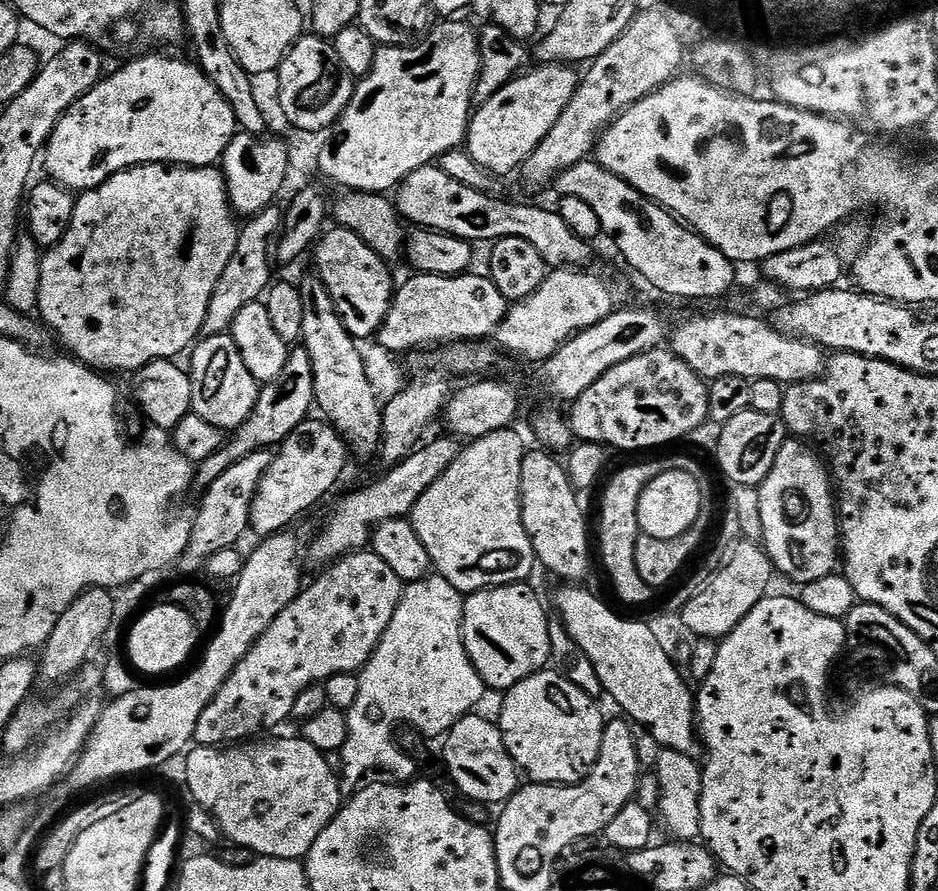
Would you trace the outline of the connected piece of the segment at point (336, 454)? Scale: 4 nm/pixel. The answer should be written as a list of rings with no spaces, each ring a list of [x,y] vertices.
[[[308,418],[304,423],[290,434],[283,444],[279,445],[278,451],[273,455],[272,464],[266,470],[262,482],[256,491],[256,497],[252,503],[251,531],[255,531],[260,538],[272,536],[283,532],[299,518],[303,512],[308,512],[336,483],[344,472],[344,467],[350,461],[350,453],[344,439],[338,435],[336,429],[323,418]]]

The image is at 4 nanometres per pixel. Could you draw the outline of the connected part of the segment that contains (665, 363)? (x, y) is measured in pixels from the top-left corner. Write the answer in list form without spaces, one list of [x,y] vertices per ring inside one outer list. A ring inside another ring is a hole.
[[[657,350],[638,354],[626,362],[618,362],[618,366],[606,370],[606,374],[602,374],[602,378],[598,378],[590,390],[571,401],[570,408],[570,427],[577,441],[603,444],[609,449],[621,448],[624,452],[640,452],[643,448],[660,448],[663,444],[672,444],[698,431],[703,424],[707,425],[708,384],[671,350]]]

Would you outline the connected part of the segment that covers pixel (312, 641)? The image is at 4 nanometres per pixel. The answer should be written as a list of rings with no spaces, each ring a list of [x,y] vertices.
[[[361,550],[359,552],[351,552],[349,556],[342,556],[339,560],[329,563],[327,567],[323,569],[324,572],[321,574],[320,577],[317,578],[316,581],[313,582],[312,585],[305,587],[303,591],[301,591],[300,595],[298,595],[276,618],[274,618],[274,622],[270,623],[269,628],[266,630],[264,634],[256,642],[254,642],[252,649],[250,649],[249,653],[246,654],[244,658],[237,664],[237,668],[233,671],[232,674],[228,678],[226,678],[225,684],[222,686],[220,690],[218,690],[218,694],[213,701],[210,702],[208,706],[204,710],[202,710],[201,718],[198,719],[197,730],[195,734],[195,743],[197,745],[206,747],[206,748],[215,748],[217,746],[232,746],[235,745],[237,742],[248,742],[251,741],[253,738],[260,738],[263,737],[265,734],[263,732],[268,732],[271,728],[276,728],[279,726],[280,723],[283,722],[285,719],[286,721],[291,717],[292,711],[294,710],[294,702],[298,699],[298,694],[302,694],[302,690],[306,690],[312,684],[323,684],[325,680],[330,679],[332,676],[337,676],[338,674],[346,674],[347,672],[356,674],[359,673],[360,669],[364,667],[365,662],[368,661],[369,658],[374,654],[374,650],[378,646],[378,642],[382,638],[382,634],[386,630],[386,626],[390,626],[390,618],[394,618],[394,610],[398,610],[398,602],[400,601],[400,596],[403,594],[405,590],[405,585],[400,581],[398,578],[398,574],[394,574],[394,570],[390,570],[390,566],[386,566],[386,562],[382,562],[382,558],[378,558],[378,554],[371,550]]]

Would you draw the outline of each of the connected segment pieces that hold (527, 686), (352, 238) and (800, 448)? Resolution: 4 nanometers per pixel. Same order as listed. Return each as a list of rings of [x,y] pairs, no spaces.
[[[555,670],[535,672],[530,678],[507,689],[503,696],[504,705],[500,708],[498,727],[517,769],[523,775],[525,772],[529,781],[538,784],[577,784],[586,779],[598,762],[598,754],[602,750],[606,716],[600,713],[600,704]]]
[[[339,226],[329,227],[314,245],[316,268],[320,281],[326,286],[336,312],[346,330],[357,342],[365,342],[379,333],[382,322],[392,305],[394,283],[389,261],[384,260],[358,234]]]
[[[795,438],[785,440],[770,474],[758,488],[765,552],[779,575],[790,577],[801,586],[831,575],[840,558],[839,517],[830,474],[823,461],[818,456],[812,456],[810,451],[803,441]]]

